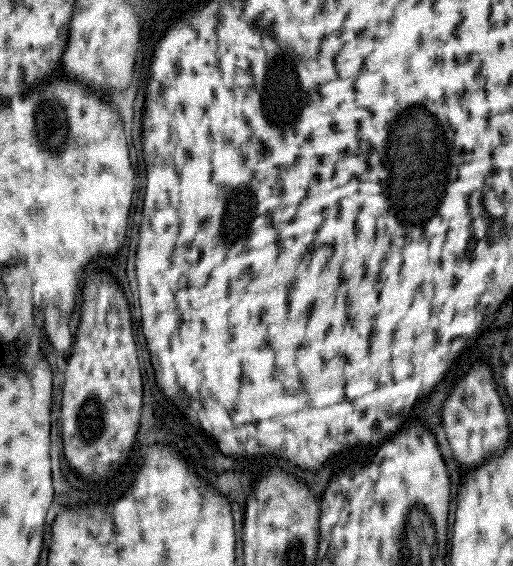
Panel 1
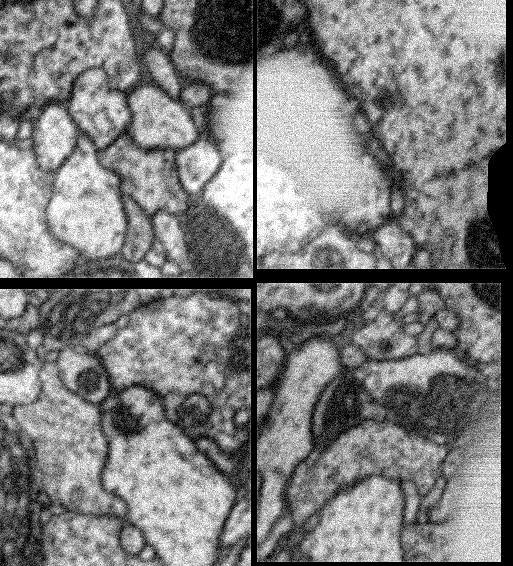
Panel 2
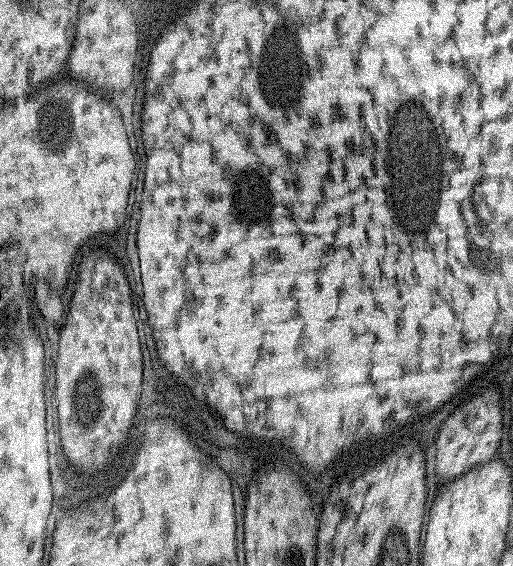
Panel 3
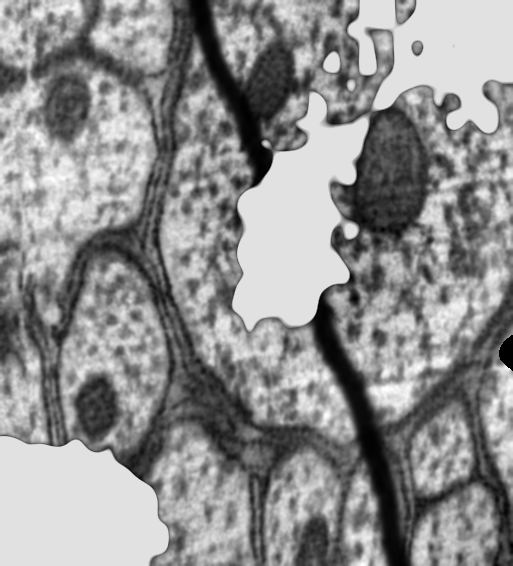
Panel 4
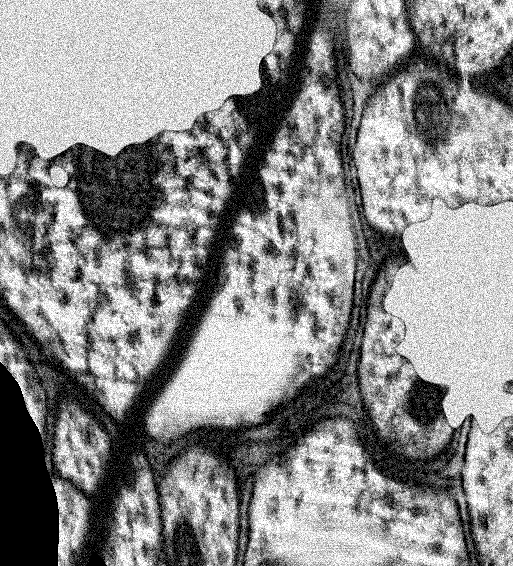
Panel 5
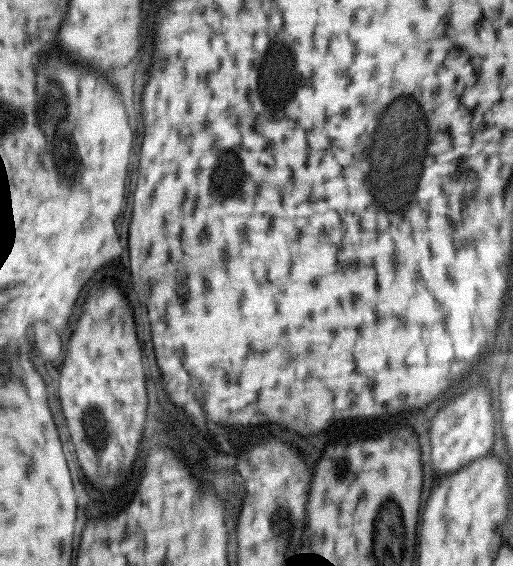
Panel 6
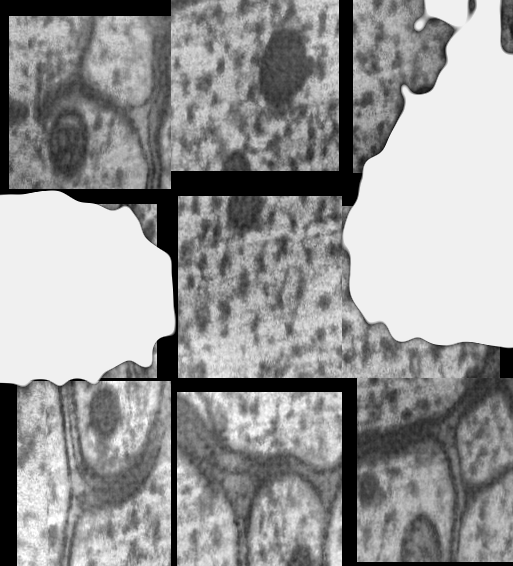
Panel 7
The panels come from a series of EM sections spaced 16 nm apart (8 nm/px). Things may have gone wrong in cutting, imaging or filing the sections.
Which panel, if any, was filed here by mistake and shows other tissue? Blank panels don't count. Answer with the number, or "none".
2

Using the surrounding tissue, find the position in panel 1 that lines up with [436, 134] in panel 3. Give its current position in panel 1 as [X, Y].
[442, 131]

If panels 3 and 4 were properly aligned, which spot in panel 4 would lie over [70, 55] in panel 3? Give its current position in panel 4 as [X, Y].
[88, 26]

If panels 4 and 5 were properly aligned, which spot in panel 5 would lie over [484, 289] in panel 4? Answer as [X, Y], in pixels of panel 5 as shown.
[23, 288]

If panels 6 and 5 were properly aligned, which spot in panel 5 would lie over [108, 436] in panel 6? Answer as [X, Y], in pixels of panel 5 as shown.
[410, 409]

